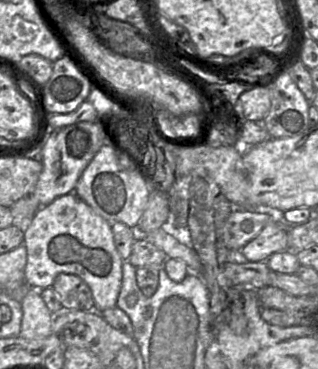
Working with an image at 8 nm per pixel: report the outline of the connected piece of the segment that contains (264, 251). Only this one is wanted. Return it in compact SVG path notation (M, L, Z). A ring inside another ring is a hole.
M267 225L259 235L239 250L239 257L249 262L265 262L272 254L288 249L288 228L295 225Z

